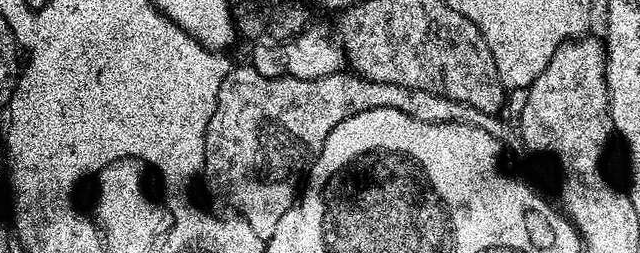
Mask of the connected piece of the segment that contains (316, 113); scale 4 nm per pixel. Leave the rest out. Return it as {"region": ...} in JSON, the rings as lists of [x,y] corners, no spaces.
{"region":[[[244,63],[241,69],[240,66],[233,67],[222,79],[214,115],[210,115],[206,131],[202,134],[202,178],[204,177],[205,187],[214,196],[221,197],[230,208],[237,209],[250,224],[267,226],[277,216],[281,208],[280,200],[291,191],[292,176],[295,175],[300,160],[311,149],[319,150],[328,138],[329,131],[335,128],[339,121],[344,120],[353,111],[374,107],[390,107],[394,111],[402,111],[423,121],[461,121],[464,125],[478,126],[501,143],[507,142],[508,129],[499,121],[499,116],[471,109],[468,105],[451,101],[449,97],[442,97],[430,91],[411,89],[394,83],[383,85],[377,81],[368,81],[351,71],[343,72],[328,73],[325,77],[267,77],[248,63]]]}

